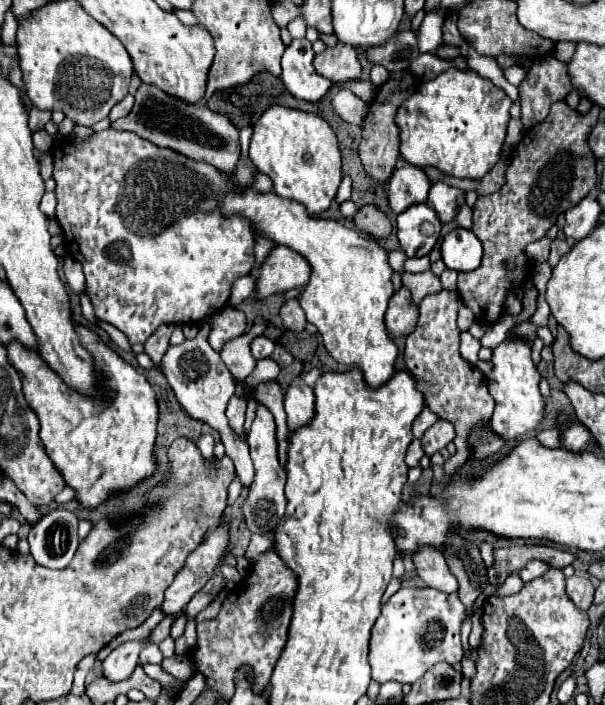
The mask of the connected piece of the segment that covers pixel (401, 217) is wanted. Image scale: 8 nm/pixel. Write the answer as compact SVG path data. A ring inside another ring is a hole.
M426 202L414 204L414 206L406 208L402 214L398 214L396 236L398 236L398 242L400 242L402 250L406 252L406 256L428 254L440 236L440 226L442 226L442 222L434 214L434 208L428 206ZM422 222L430 222L434 226L434 232L430 236L422 234L422 230L420 230Z

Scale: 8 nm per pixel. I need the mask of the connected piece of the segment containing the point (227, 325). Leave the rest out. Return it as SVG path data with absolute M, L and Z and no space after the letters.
M226 306L218 310L218 314L210 317L212 329L208 337L208 342L214 350L220 350L222 344L230 338L238 338L240 334L246 332L246 316L244 312Z

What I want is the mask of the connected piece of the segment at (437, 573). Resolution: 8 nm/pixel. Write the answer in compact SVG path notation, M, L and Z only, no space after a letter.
M420 546L412 554L412 562L418 570L418 576L424 580L426 586L438 588L442 592L458 592L458 580L448 570L444 560L444 552L436 546Z

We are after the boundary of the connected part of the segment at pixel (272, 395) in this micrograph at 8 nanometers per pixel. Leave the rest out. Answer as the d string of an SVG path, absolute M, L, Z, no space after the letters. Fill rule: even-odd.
M276 380L260 382L256 390L256 400L266 404L266 408L272 412L276 420L276 438L278 438L278 452L284 452L288 448L288 426L286 426L286 412L284 412L284 390Z

